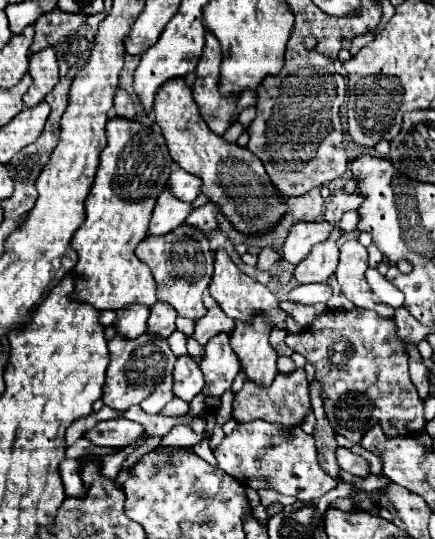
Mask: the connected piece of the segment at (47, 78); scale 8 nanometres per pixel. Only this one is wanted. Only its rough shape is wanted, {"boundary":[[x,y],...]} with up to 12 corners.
{"boundary":[[53,48],[29,58],[29,86],[23,102],[37,106],[59,82]]}

